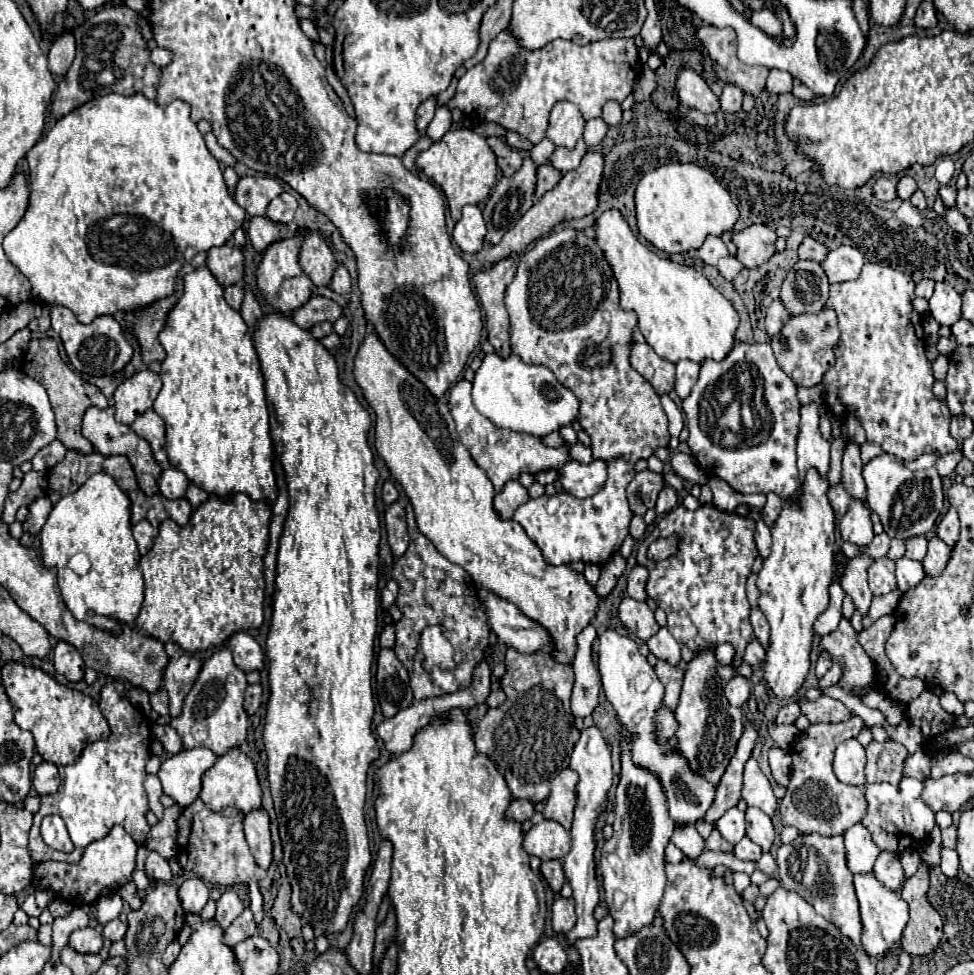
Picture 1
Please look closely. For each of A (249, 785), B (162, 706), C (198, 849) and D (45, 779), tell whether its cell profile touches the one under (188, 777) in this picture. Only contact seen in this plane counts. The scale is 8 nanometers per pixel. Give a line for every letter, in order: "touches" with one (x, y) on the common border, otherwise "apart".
A: touches (203, 774)
B: apart
C: touches (190, 803)
D: apart

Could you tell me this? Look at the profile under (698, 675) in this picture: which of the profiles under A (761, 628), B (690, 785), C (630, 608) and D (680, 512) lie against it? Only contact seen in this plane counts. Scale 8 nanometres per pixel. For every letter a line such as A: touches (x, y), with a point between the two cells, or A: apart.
A: apart
B: touches (691, 766)
C: apart
D: touches (705, 646)

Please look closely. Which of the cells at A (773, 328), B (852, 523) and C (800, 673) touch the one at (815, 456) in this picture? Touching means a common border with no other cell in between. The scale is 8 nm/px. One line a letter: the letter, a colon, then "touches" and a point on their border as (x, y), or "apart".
A: apart
B: apart
C: touches (817, 473)

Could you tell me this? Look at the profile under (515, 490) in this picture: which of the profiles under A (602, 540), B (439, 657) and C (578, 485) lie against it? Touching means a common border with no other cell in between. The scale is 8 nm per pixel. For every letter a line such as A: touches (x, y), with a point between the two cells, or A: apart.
A: touches (518, 506)
B: apart
C: apart

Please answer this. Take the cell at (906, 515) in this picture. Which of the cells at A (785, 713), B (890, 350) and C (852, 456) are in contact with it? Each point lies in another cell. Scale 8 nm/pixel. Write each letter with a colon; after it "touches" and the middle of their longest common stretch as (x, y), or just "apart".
A: apart
B: touches (911, 460)
C: touches (864, 481)

